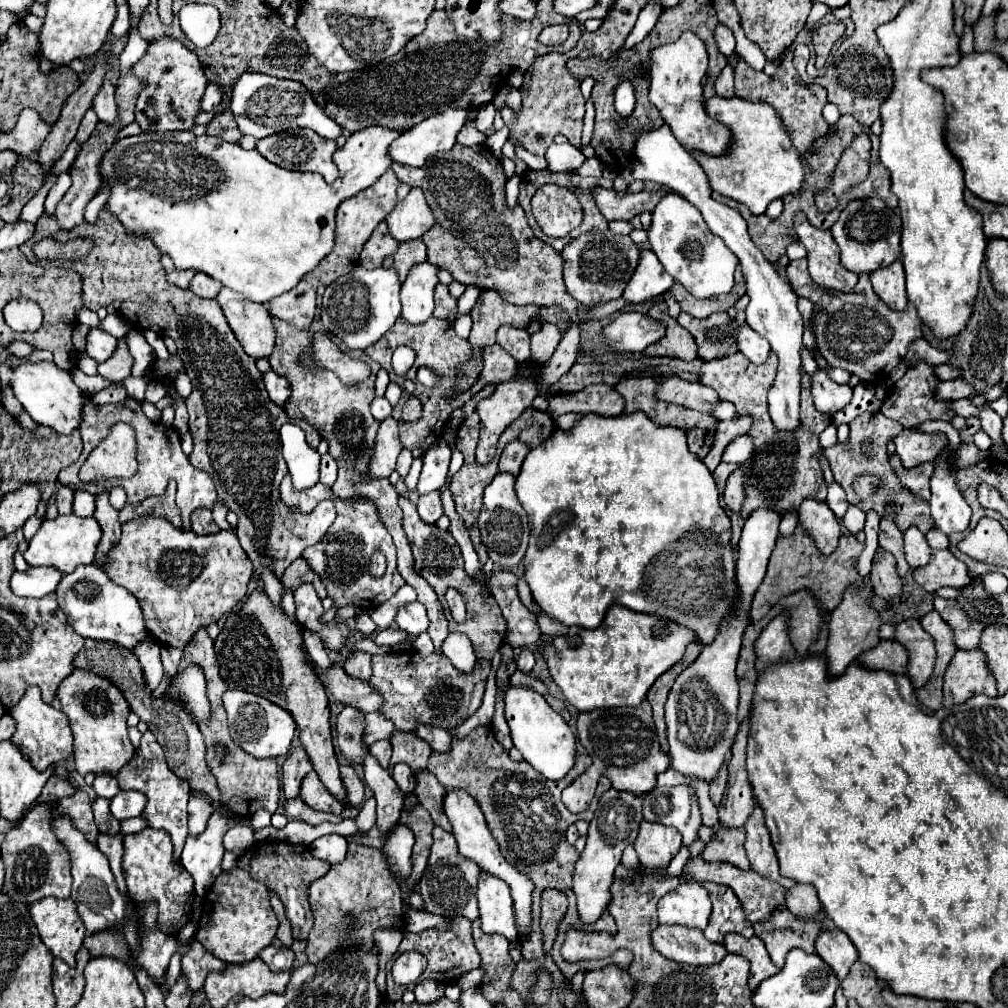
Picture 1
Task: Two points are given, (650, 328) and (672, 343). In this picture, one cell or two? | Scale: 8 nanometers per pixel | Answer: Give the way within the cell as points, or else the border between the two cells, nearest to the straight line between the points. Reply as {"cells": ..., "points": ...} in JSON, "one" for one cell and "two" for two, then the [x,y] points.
{"cells":"two","points":[[642,356],[648,346],[661,341],[666,334],[665,323],[647,314]]}

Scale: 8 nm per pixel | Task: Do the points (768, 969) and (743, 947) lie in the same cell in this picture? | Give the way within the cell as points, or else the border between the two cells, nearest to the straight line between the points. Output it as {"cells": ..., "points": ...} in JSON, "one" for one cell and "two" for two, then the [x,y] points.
{"cells":"one","points":[[757,955]]}

